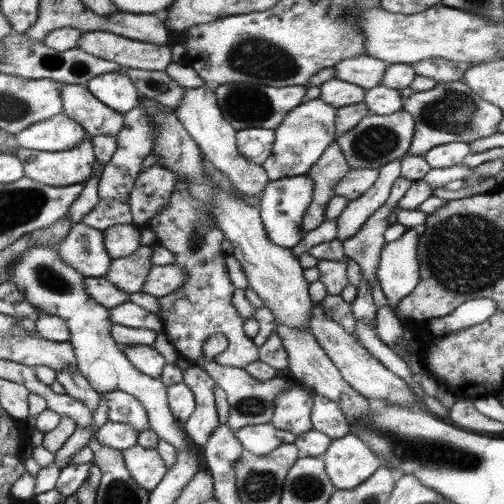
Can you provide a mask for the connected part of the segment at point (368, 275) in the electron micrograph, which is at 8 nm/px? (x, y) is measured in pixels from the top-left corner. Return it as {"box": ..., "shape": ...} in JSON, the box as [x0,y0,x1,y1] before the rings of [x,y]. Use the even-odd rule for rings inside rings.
{"box":[341,178,412,289],"shape":[[[397,178],[391,186],[389,196],[383,206],[379,207],[363,222],[363,226],[351,238],[341,241],[343,256],[349,257],[359,265],[361,278],[367,281],[369,289],[375,285],[376,270],[379,264],[380,250],[383,248],[383,234],[387,228],[387,216],[391,208],[405,195],[405,191],[412,186],[411,180]]]}

